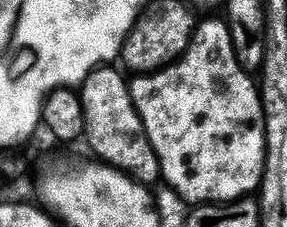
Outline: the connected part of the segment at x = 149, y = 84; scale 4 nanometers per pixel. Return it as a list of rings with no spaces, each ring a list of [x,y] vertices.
[[[208,19],[197,26],[192,44],[179,60],[151,73],[140,73],[130,83],[136,112],[142,117],[154,153],[158,153],[160,174],[188,205],[235,203],[259,192],[264,179],[266,133],[264,106],[257,80],[252,79],[236,56],[227,22]]]

